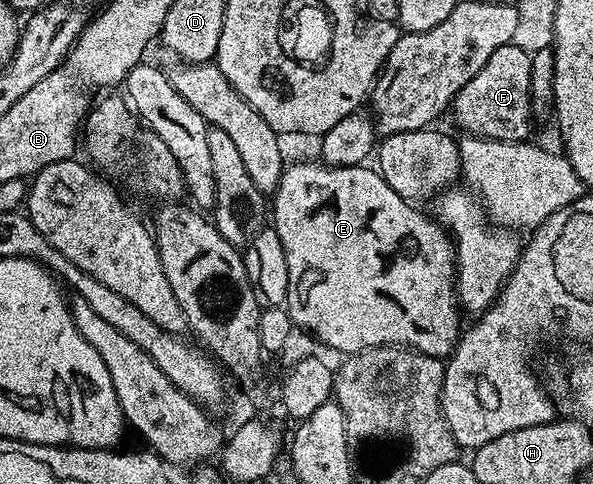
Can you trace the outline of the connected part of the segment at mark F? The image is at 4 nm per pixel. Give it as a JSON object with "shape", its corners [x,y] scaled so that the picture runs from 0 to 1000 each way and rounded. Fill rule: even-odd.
{"shape":[[[862,87],[843,95],[843,103],[816,128],[809,153],[803,153],[776,194],[769,194],[762,217],[766,248],[781,264],[781,275],[830,289],[887,293],[895,287],[894,122],[892,105],[885,107],[874,87]]]}

